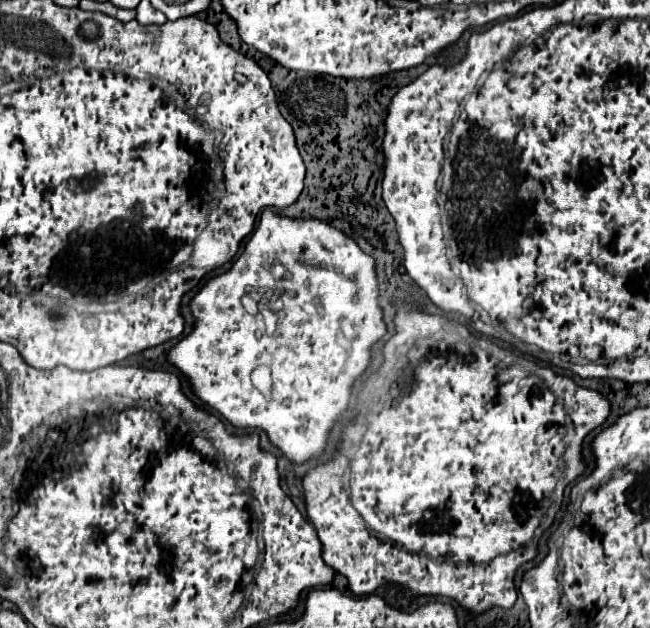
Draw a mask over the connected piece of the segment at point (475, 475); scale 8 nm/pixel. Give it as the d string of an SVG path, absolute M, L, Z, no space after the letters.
M396 302L396 308L398 308L398 314L394 322L396 322L398 334L384 344L386 360L382 368L378 370L378 374L370 376L360 396L360 413L356 414L353 410L351 416L355 419L354 423L349 421L343 424L341 440L337 445L338 452L332 459L323 463L322 466L308 470L308 474L304 476L306 510L322 542L322 558L330 568L338 570L340 574L348 578L350 590L354 594L372 594L376 588L384 584L400 584L402 588L408 588L412 596L424 596L424 594L448 596L470 612L482 612L494 604L502 608L510 608L516 602L514 572L518 566L522 566L524 562L532 560L537 555L537 545L543 532L552 525L557 513L556 508L559 510L562 508L566 486L584 474L586 463L581 454L582 438L606 420L610 412L610 402L598 392L580 388L570 378L554 374L548 366L538 366L536 362L520 358L486 340L482 342L480 338L475 338L475 334L467 326L462 325L457 318L431 316L422 312L418 314L412 306L404 302Z

